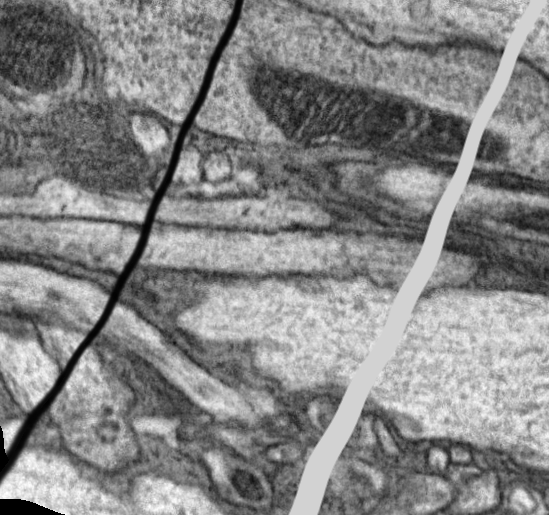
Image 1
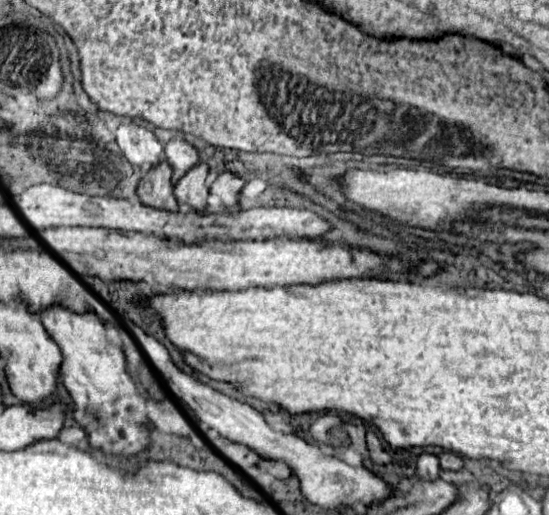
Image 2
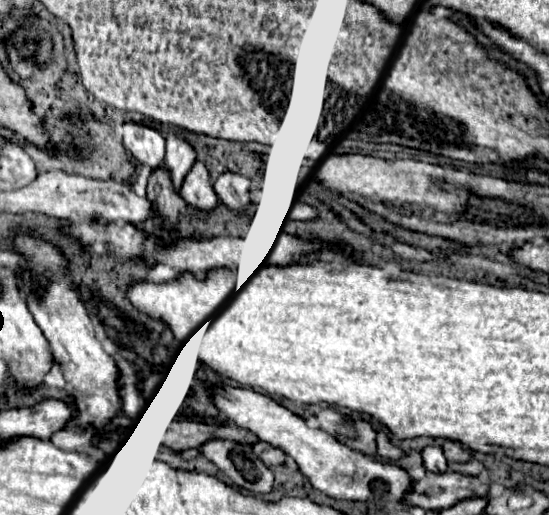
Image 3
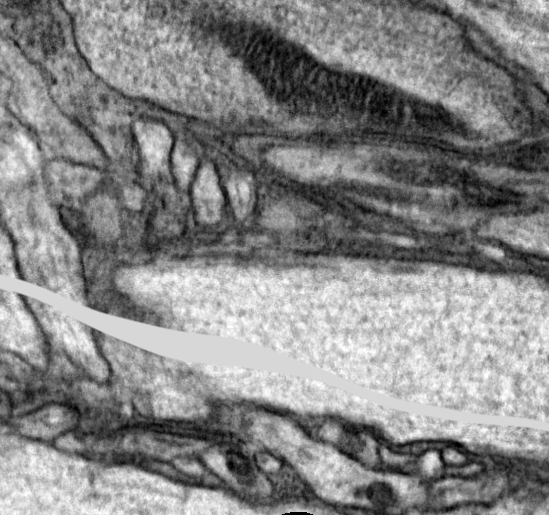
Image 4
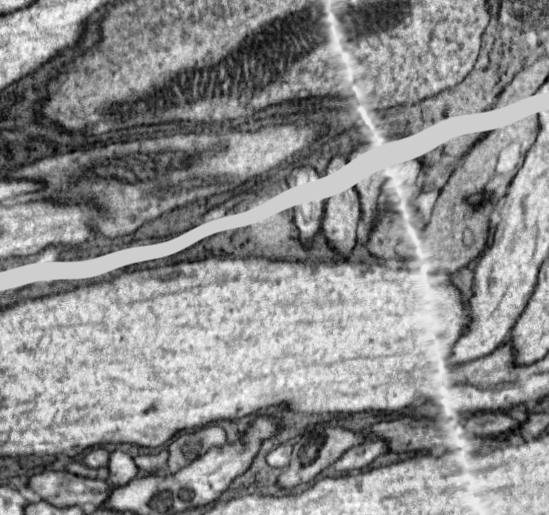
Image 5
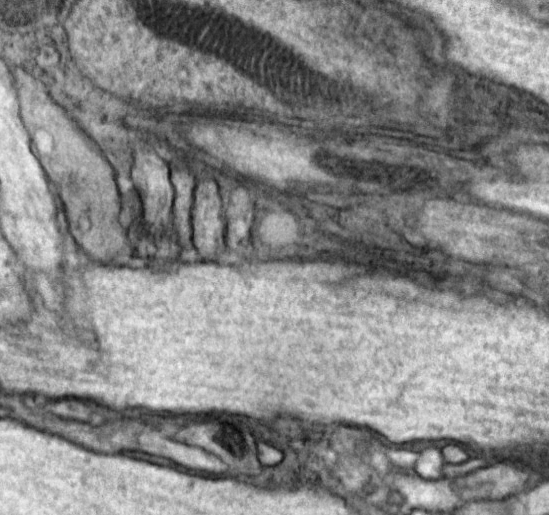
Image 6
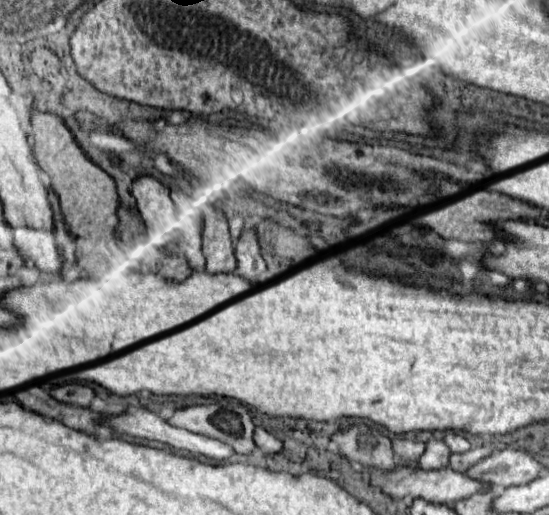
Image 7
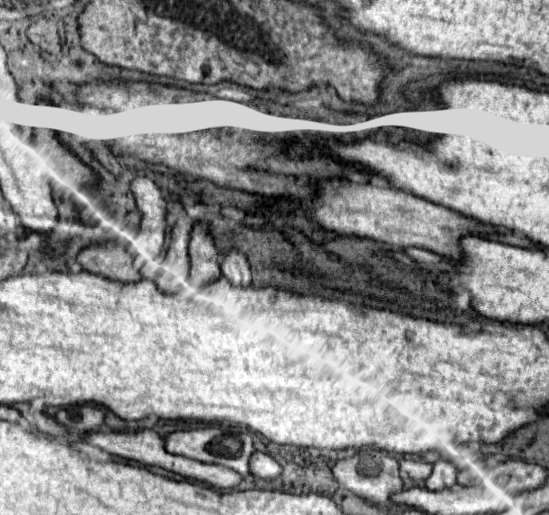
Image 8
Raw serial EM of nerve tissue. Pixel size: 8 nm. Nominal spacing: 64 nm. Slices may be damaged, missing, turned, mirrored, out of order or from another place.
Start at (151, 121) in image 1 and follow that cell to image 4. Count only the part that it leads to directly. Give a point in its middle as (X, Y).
(155, 144)

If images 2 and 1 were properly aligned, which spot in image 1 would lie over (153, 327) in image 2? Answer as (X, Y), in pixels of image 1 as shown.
(145, 309)

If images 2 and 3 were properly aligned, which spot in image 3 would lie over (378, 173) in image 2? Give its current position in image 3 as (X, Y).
(380, 167)

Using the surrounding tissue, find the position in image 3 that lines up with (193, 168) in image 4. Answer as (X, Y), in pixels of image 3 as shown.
(186, 173)

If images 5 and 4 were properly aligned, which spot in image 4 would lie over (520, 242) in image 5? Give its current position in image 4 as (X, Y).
(34, 220)

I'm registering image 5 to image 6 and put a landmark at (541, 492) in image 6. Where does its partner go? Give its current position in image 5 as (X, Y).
(8, 495)

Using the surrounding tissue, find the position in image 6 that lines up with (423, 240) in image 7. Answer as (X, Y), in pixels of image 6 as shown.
(425, 258)

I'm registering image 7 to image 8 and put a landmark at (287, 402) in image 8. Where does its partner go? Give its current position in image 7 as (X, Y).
(284, 378)

